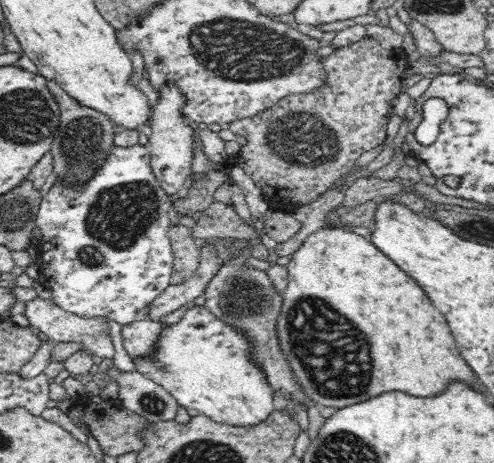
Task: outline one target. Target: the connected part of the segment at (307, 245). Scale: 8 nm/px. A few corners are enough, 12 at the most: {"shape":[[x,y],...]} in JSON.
{"shape":[[372,241],[288,265],[282,354],[316,406],[478,388],[448,322]]}

